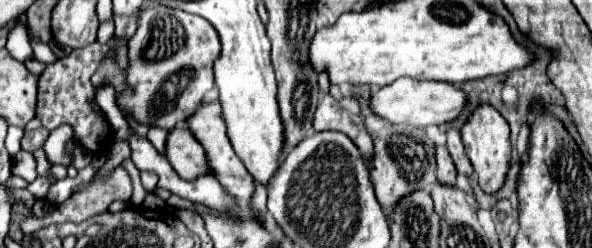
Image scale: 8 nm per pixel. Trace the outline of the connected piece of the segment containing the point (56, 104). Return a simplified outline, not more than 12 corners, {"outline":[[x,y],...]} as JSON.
{"outline":[[92,43],[46,65],[36,117],[104,151],[108,123],[90,107],[90,77],[108,53]]}

